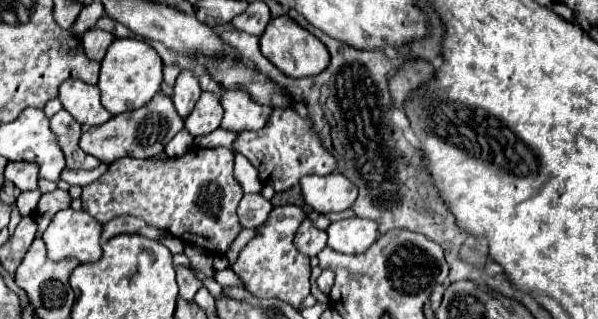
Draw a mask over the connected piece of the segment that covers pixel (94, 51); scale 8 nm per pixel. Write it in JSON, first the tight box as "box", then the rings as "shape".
{"box":[82,29,114,61],"shape":[[[90,29],[82,39],[82,47],[84,47],[84,53],[88,59],[102,61],[106,55],[106,49],[110,47],[112,41],[114,41],[112,33],[102,31],[102,29]]]}

